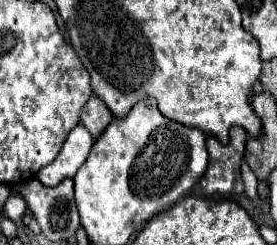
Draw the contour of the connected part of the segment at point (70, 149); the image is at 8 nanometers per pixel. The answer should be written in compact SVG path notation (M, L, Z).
M77 124L69 132L59 156L39 170L37 180L43 182L45 186L57 186L63 178L73 178L79 166L87 160L91 146L93 146L91 134L87 134L87 130L83 130L83 126Z

